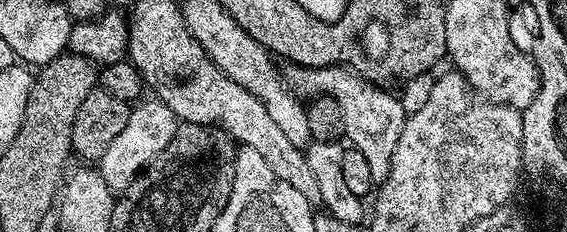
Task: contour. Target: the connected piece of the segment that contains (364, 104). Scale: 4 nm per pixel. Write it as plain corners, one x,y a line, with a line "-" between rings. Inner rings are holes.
292,64
285,69
284,78
293,93
303,99
330,97
338,100
343,106
345,139
350,140
349,143
369,161
374,183
384,182
407,118
399,97
362,74
360,76
342,66
304,67

